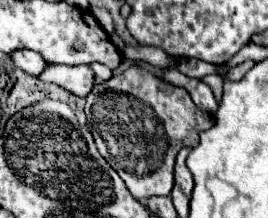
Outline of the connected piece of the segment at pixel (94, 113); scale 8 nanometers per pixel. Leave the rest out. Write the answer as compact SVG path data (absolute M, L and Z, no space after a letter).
M138 65L94 85L86 95L84 111L100 155L124 179L132 197L140 201L152 195L170 195L178 151L182 147L194 147L198 133L214 125L214 117L200 111L186 89L166 83Z

